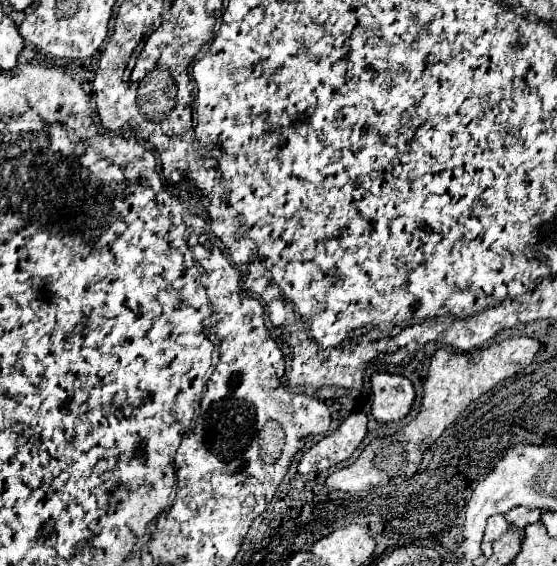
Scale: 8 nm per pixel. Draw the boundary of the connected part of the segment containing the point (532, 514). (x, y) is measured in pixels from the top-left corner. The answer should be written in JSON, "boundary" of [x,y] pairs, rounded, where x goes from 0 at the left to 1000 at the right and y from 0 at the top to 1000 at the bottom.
{"boundary":[[[928,896],[921,903],[914,903],[907,913],[917,917],[921,928],[928,928],[932,935],[946,931],[950,924],[961,924],[971,917],[971,903],[968,899],[946,899],[946,896]]]}

